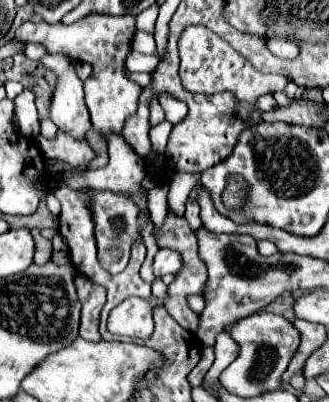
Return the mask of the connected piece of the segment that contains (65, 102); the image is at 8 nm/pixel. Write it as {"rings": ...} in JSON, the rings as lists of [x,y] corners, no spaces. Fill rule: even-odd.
{"rings":[[[47,53],[41,63],[59,77],[51,99],[51,121],[59,127],[59,131],[67,131],[67,135],[85,139],[91,119],[83,101],[83,81],[75,75],[73,61],[67,55]]]}

